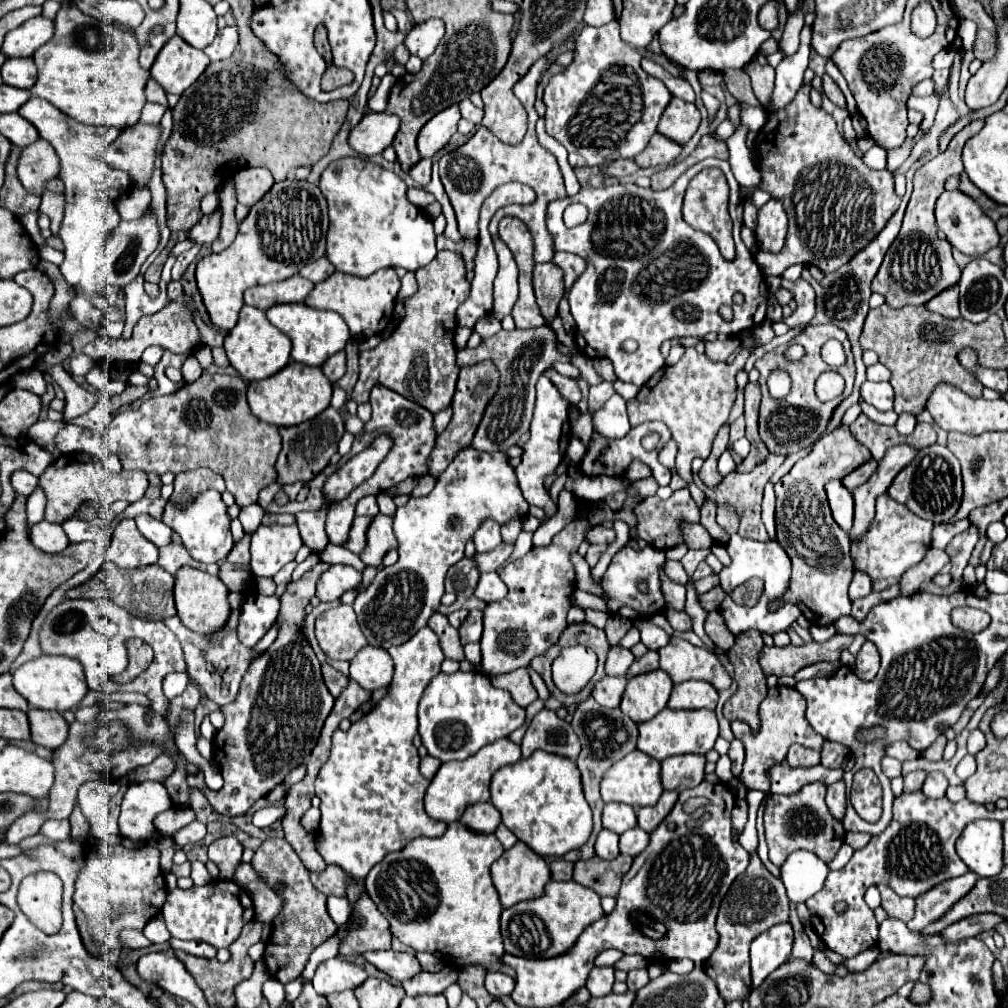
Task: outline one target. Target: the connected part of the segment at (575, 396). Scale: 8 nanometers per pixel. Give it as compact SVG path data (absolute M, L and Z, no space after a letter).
M549 368L549 370L545 372L545 376L553 382L553 386L563 394L565 400L569 400L571 404L577 404L577 402L581 400L581 390L577 388L577 382L575 382L575 380L561 376L561 374L559 374L557 370L553 370L553 368Z

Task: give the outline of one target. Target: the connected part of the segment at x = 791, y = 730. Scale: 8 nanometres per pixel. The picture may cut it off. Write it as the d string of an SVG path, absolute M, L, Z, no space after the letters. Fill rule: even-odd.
M787 686L771 688L767 698L759 706L759 718L761 718L761 726L759 726L757 732L753 732L745 722L731 722L731 730L733 730L735 738L739 738L745 746L745 764L743 764L739 780L747 788L761 790L761 792L767 794L769 788L771 788L769 770L775 764L781 764L785 760L791 744L801 744L805 748L821 752L825 740L823 740L821 734L815 734L815 730L807 722L807 718L805 718L805 698L795 688L787 688Z

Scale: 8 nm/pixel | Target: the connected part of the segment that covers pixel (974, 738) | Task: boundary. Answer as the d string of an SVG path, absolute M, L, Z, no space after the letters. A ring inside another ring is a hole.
M971 730L971 732L969 732L969 738L967 738L969 754L977 754L983 746L985 746L985 736L983 736L983 732L981 732L981 730Z

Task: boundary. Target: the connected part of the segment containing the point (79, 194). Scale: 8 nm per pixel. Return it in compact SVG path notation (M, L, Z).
M31 96L21 108L19 114L29 120L43 140L49 140L61 160L61 174L59 178L65 184L65 218L61 222L59 238L65 244L65 260L59 266L65 280L75 286L81 278L83 264L91 258L101 254L103 244L107 242L107 232L119 224L117 212L117 198L131 188L131 180L127 180L125 172L111 168L105 162L97 162L95 156L101 154L101 148L107 148L119 134L117 128L105 126L87 126L81 124L53 104L43 98Z

